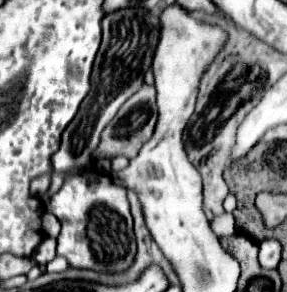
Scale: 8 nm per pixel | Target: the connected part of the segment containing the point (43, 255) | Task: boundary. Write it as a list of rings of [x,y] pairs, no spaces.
[[[45,236],[45,238],[43,238],[41,246],[33,252],[33,258],[37,260],[37,264],[39,264],[39,266],[45,266],[47,262],[51,262],[51,260],[57,256],[55,246],[57,246],[55,238],[51,238],[51,236]]]

